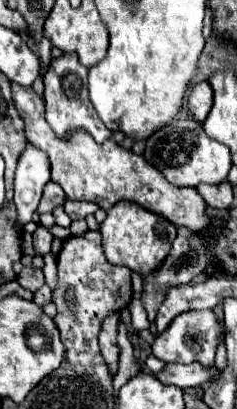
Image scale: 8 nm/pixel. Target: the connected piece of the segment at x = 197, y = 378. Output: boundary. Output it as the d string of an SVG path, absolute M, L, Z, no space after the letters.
M169 363L163 367L163 371L155 373L155 377L163 385L175 385L179 389L189 389L189 387L199 387L205 385L205 381L215 375L217 369L203 369L199 363L193 365L183 365L183 363Z

